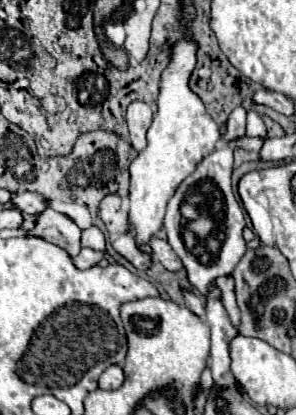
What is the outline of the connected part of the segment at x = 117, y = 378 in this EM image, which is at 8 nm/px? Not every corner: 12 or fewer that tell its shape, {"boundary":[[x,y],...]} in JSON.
{"boundary":[[109,366],[99,388],[117,390],[125,382],[121,366]]}

